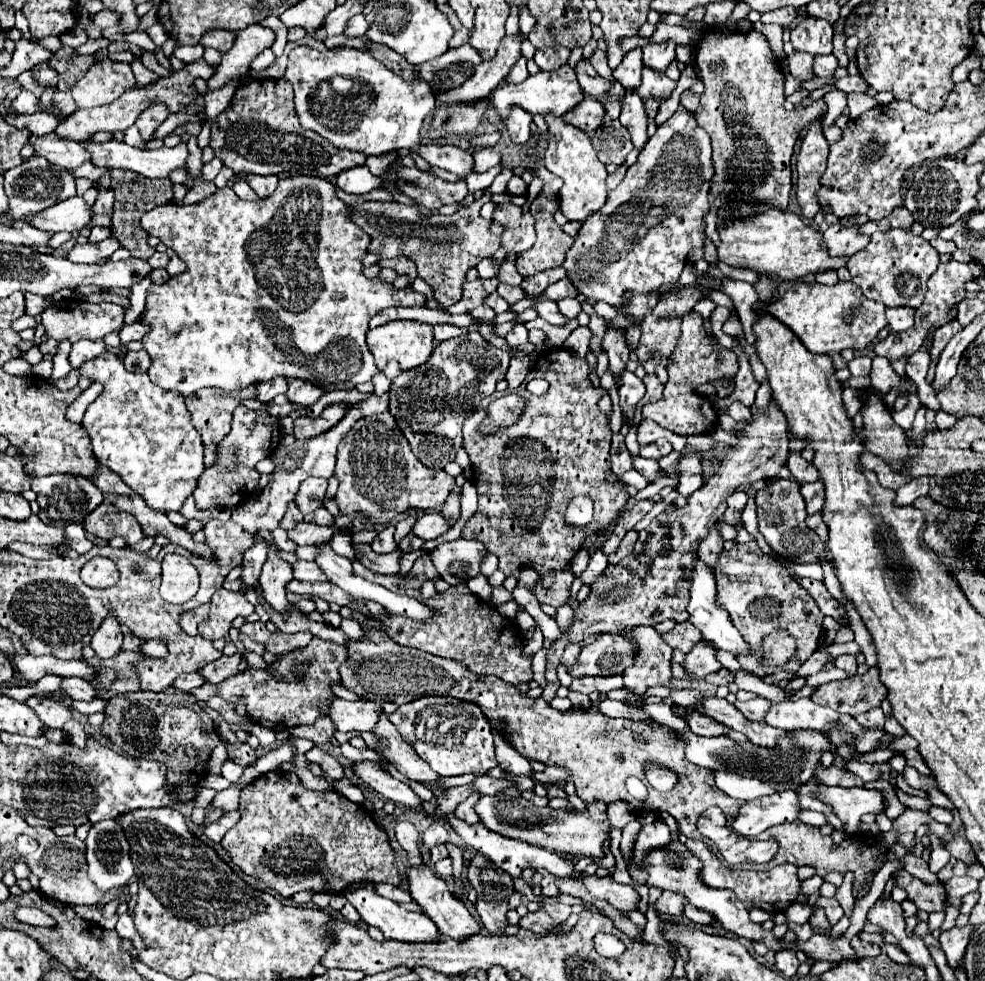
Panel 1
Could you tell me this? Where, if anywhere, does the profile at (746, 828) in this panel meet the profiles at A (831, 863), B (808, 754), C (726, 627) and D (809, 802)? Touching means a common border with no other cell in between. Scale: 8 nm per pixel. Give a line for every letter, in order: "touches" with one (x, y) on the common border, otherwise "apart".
A: touches (778, 824)
B: touches (772, 793)
C: apart
D: touches (798, 801)

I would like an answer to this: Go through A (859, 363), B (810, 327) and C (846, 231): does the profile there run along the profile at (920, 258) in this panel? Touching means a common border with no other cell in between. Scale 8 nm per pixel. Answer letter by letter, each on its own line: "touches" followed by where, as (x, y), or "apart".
A: apart
B: touches (867, 296)
C: touches (861, 249)

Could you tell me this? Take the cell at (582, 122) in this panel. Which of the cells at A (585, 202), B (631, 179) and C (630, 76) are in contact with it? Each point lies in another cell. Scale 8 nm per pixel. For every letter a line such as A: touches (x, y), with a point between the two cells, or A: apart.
A: touches (575, 126)
B: apart
C: apart

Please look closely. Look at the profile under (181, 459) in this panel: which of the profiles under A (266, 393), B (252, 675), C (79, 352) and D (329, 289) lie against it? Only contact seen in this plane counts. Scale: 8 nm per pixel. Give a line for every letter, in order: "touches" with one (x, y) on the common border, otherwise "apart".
A: apart
B: apart
C: touches (91, 359)
D: touches (164, 388)

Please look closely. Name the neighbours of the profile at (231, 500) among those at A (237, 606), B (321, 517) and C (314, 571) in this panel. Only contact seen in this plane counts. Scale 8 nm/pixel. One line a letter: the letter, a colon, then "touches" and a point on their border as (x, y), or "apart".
A: apart
B: apart
C: apart

